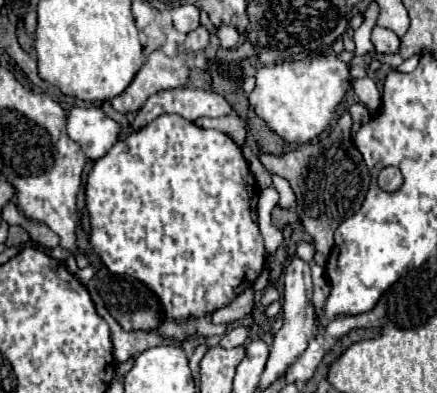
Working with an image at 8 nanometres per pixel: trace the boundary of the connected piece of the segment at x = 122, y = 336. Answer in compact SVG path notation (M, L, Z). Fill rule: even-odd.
M99 306L97 312L109 324L111 342L113 342L113 356L115 356L117 362L127 362L131 356L141 354L143 350L159 346L163 342L173 344L169 340L163 340L157 332L125 332L103 306Z

